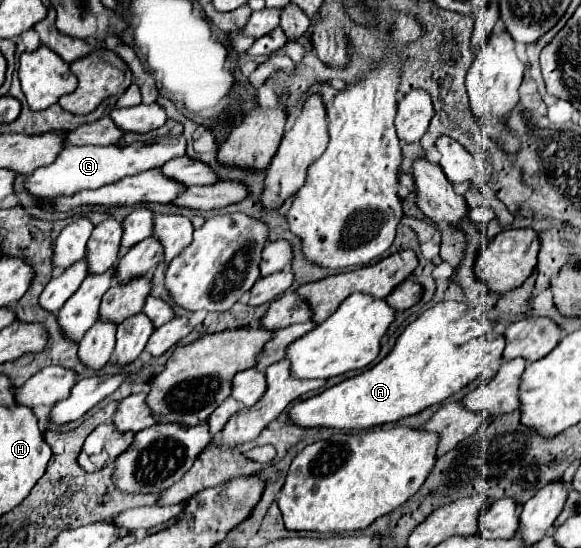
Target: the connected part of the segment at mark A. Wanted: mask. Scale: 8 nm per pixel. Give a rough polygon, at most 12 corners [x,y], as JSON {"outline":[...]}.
{"outline":[[439,302],[371,370],[297,402],[299,428],[399,422],[491,378],[505,338]]}

